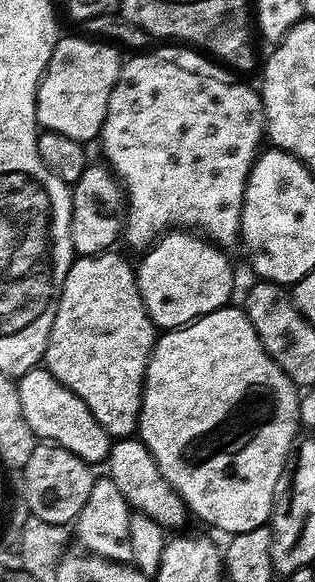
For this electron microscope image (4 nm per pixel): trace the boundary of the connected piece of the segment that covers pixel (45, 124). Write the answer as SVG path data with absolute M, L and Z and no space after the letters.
M62 35L37 87L38 125L44 131L67 134L67 138L75 138L82 142L96 141L100 137L101 127L107 118L107 102L111 98L111 90L115 90L115 82L119 78L123 63L123 56L117 53L120 51L112 43L102 42L97 38L89 39L93 40L84 40L81 36Z

